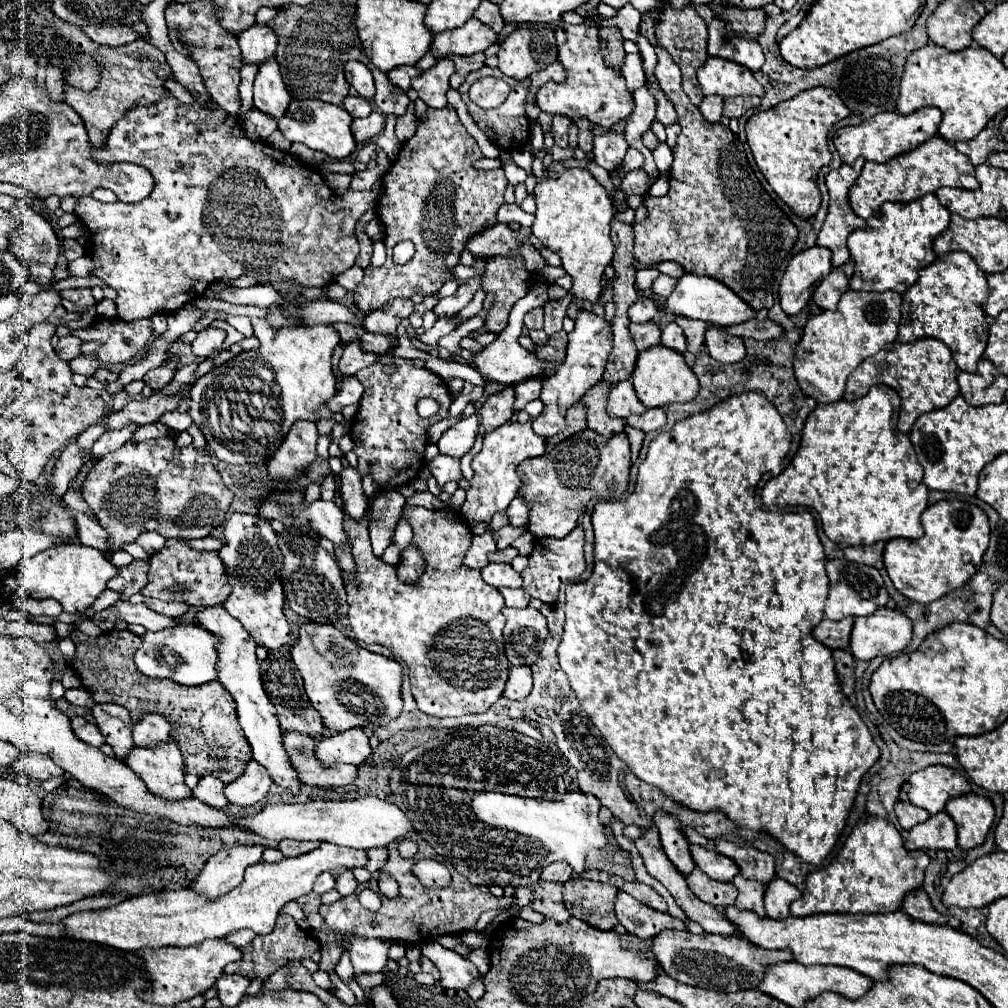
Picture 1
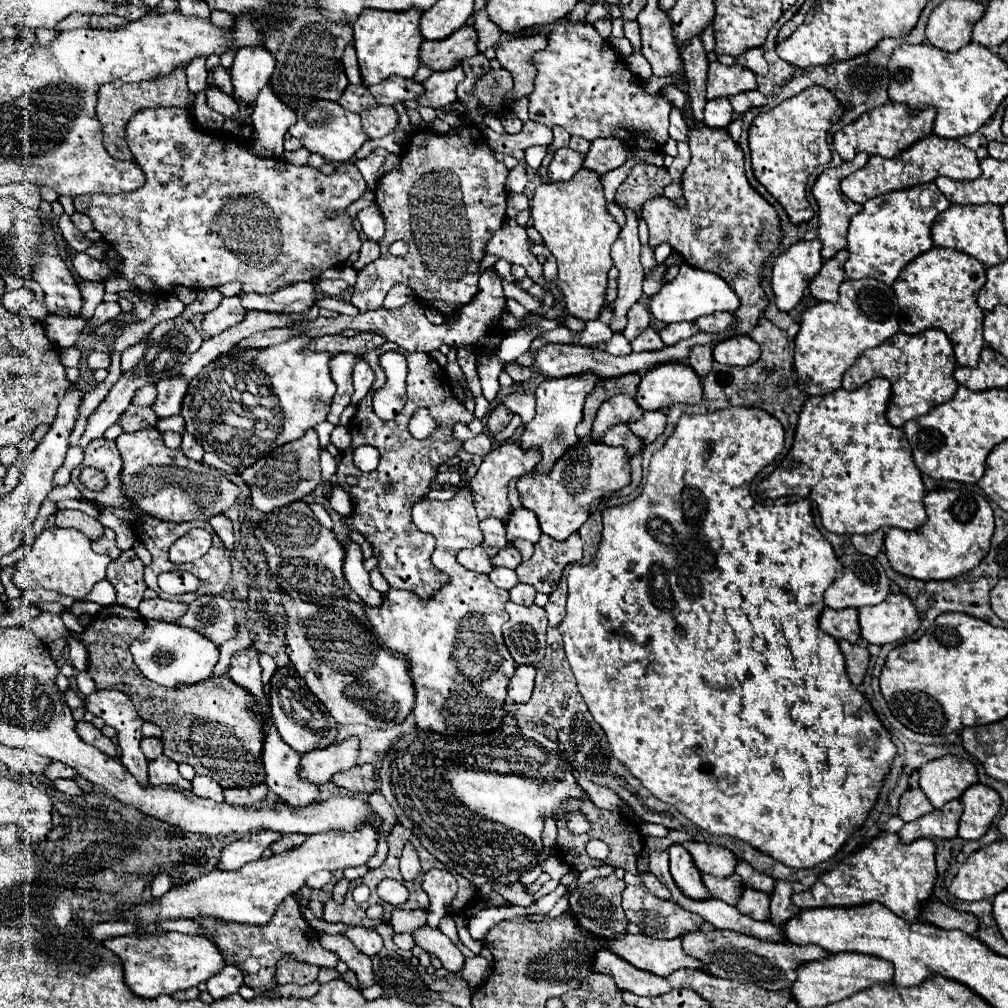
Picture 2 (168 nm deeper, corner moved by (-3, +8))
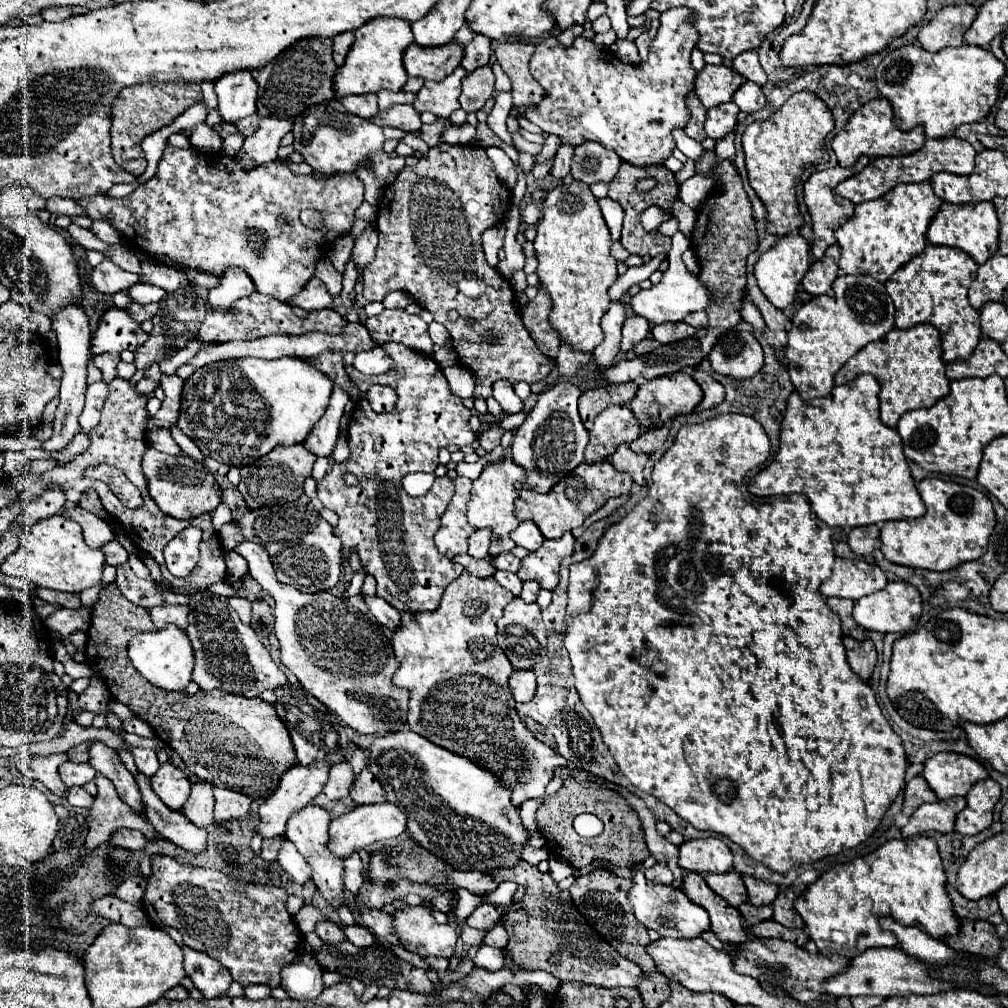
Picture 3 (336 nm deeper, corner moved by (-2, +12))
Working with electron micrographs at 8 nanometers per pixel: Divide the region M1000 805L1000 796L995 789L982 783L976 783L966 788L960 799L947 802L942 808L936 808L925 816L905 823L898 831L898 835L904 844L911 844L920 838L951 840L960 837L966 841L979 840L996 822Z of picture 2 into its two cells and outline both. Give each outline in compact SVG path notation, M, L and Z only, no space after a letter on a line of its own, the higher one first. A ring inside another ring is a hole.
M976 783L962 793L962 817L959 821L958 837L973 841L986 835L1000 811L1001 800L998 792L985 784Z
M959 799L936 808L925 816L920 816L912 822L905 823L898 831L904 844L911 844L920 838L951 840L958 837L959 821L963 806Z

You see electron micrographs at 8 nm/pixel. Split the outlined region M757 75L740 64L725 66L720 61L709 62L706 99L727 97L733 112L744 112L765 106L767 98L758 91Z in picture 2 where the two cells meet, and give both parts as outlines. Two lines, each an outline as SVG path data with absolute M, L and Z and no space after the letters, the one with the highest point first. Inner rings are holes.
M720 61L709 62L706 99L728 97L739 92L758 89L757 75L740 64L725 66Z
M749 90L749 92L739 92L727 97L730 100L733 112L744 114L744 112L755 108L765 106L767 98L762 92L756 90Z

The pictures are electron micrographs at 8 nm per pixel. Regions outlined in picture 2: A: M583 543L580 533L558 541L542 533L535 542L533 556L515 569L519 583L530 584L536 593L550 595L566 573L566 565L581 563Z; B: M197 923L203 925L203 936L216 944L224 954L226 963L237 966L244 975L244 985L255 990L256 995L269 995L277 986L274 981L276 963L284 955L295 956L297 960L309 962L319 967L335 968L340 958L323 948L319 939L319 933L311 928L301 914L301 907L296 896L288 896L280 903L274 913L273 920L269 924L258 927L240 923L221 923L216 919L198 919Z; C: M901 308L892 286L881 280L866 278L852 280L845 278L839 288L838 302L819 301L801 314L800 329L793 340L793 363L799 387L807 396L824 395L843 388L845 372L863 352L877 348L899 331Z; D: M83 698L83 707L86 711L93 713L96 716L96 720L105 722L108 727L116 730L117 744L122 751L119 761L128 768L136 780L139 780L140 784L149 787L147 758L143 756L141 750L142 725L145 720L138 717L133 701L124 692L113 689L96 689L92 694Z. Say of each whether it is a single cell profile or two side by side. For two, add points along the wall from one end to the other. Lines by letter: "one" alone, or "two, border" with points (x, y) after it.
A: one
B: one
C: one
D: one

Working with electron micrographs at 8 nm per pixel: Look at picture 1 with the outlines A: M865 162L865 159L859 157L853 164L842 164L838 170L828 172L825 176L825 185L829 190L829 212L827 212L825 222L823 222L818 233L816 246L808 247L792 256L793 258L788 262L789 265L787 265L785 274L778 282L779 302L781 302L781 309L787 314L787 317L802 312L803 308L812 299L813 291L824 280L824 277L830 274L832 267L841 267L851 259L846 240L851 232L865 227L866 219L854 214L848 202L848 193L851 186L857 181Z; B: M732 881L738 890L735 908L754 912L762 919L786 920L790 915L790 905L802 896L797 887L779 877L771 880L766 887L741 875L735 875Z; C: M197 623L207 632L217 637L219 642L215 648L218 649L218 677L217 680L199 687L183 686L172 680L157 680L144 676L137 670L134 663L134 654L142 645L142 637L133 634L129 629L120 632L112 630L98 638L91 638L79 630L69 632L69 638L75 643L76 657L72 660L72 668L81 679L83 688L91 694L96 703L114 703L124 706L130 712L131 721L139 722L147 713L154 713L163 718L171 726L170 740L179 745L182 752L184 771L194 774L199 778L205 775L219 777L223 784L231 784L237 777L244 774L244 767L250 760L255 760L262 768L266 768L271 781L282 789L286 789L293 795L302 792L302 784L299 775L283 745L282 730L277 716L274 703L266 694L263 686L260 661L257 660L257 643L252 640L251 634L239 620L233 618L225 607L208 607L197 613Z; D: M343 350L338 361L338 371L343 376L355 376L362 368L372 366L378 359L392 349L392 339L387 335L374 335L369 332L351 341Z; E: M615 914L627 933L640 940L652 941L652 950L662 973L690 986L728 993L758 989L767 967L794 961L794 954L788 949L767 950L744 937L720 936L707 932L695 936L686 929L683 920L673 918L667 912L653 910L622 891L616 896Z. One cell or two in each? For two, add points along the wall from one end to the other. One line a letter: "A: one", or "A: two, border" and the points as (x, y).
A: two, border (816, 245), (824, 246), (831, 252), (830, 263), (832, 266)
B: two, border (766, 887), (763, 895), (763, 906), (767, 916)
C: two, border (217, 679), (235, 703), (236, 720), (251, 748), (252, 759)
D: two, border (356, 340), (364, 351), (374, 352), (380, 356)
E: two, border (685, 929), (664, 929), (651, 940)

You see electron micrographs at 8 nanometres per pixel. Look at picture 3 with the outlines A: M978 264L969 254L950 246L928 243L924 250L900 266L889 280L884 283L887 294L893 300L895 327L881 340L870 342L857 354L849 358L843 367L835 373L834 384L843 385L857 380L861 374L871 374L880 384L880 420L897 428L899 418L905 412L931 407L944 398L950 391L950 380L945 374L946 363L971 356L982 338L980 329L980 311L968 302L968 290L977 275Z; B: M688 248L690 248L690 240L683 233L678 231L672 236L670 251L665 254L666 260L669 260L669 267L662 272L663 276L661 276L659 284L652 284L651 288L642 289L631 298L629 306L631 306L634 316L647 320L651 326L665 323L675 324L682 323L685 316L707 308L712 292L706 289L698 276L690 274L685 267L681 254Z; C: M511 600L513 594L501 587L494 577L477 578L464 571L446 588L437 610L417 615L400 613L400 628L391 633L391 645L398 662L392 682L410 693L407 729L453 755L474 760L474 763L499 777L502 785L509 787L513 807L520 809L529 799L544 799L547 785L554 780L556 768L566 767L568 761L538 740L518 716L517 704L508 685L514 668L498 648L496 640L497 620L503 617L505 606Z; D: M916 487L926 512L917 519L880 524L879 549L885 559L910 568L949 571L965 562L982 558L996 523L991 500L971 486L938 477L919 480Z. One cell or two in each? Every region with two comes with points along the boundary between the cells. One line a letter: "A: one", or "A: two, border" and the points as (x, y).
A: two, border (895, 327), (907, 328), (917, 323), (930, 323), (938, 332), (940, 356), (946, 362)
B: one
C: one
D: one

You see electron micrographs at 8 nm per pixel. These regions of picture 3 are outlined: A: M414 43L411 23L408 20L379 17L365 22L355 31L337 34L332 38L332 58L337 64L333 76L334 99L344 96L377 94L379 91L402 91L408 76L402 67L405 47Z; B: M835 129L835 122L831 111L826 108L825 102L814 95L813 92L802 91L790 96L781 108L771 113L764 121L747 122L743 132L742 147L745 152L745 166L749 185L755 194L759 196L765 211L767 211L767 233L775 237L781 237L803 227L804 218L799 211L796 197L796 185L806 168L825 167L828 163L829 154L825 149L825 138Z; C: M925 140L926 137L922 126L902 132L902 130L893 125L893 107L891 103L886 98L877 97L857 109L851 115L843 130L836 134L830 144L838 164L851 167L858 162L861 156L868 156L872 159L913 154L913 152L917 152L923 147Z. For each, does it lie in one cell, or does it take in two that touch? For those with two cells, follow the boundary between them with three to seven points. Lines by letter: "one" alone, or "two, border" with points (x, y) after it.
A: two, border (354, 31), (354, 39), (344, 57), (343, 63), (337, 66)
B: one
C: one

